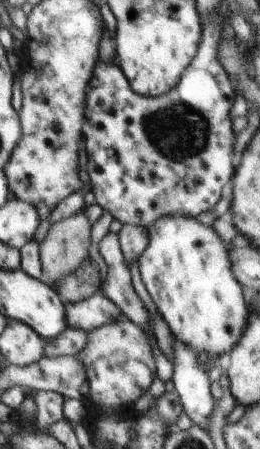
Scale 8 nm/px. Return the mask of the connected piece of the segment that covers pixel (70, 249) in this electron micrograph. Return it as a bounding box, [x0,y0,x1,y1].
[39,212,92,286]

